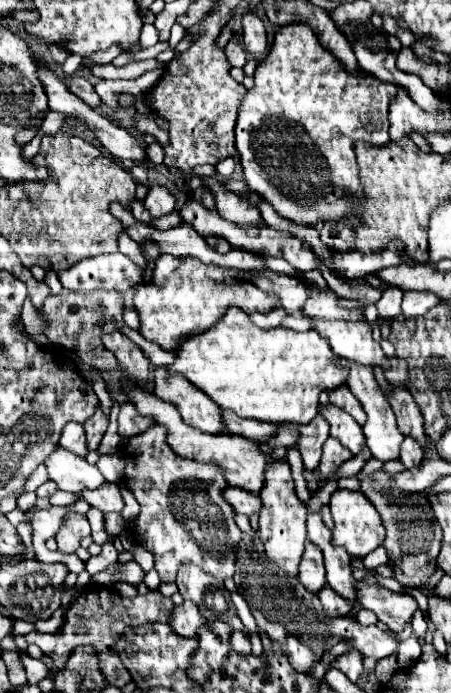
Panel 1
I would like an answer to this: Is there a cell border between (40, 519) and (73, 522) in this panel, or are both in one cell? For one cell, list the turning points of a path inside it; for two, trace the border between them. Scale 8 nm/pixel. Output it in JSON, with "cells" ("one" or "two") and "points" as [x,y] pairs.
{"cells":"two","points":[[55,538],[56,534],[58,533],[58,530],[62,527],[63,517],[68,512],[74,511],[79,513],[86,513]]}

